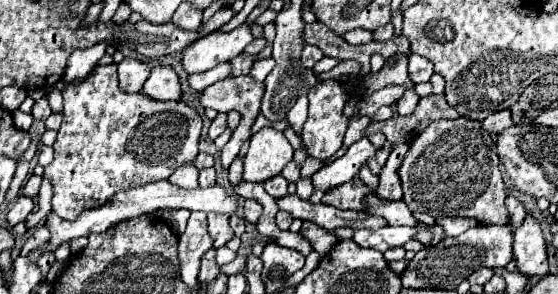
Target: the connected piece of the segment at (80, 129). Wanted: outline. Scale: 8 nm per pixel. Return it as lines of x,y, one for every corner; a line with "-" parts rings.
114,65
96,67
94,75
78,85
68,85
64,91
64,121
54,143
54,161
46,167
46,177
52,179
54,197
52,211
62,219
74,219
90,205
102,205
114,193
146,185
150,181
168,179
176,167
192,163
198,155
198,137
202,129
200,115
180,101
150,101
144,93
122,93

